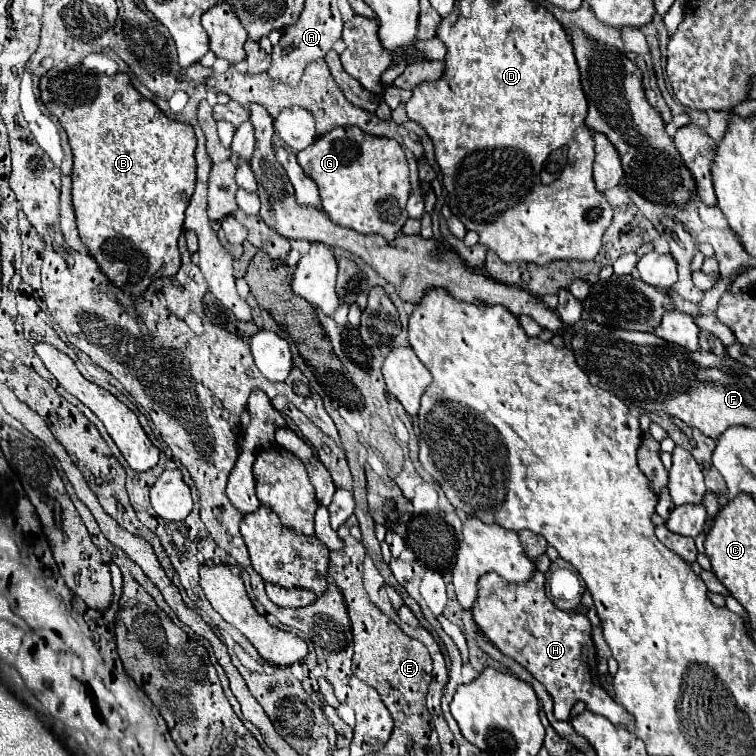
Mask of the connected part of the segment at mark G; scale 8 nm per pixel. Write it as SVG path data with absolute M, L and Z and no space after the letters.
M336 127L330 133L318 137L310 147L298 153L298 165L304 173L314 179L320 189L320 199L326 209L326 215L344 227L350 227L358 233L376 233L382 235L386 241L392 241L402 225L408 219L406 201L410 195L410 181L408 181L408 163L404 157L402 147L398 141L388 137L372 137L362 133L358 127Z

